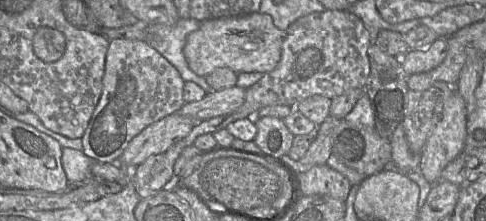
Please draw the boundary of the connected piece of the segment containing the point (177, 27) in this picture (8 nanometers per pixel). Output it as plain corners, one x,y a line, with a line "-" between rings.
180,18
175,24
145,26
145,42
165,57
179,72
184,82
194,82
206,93
212,88
205,77
196,75
188,66
184,56
184,46
190,33
196,31
200,21

